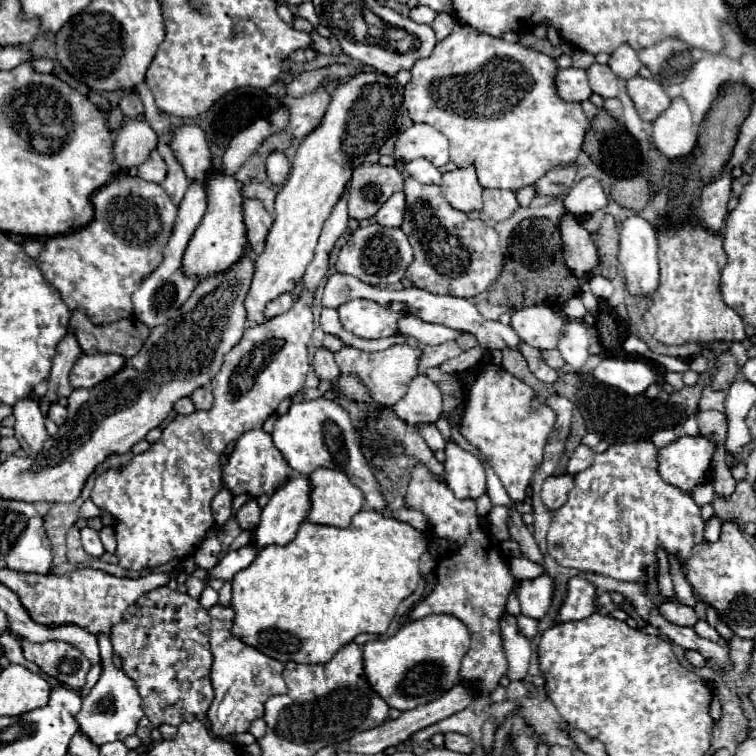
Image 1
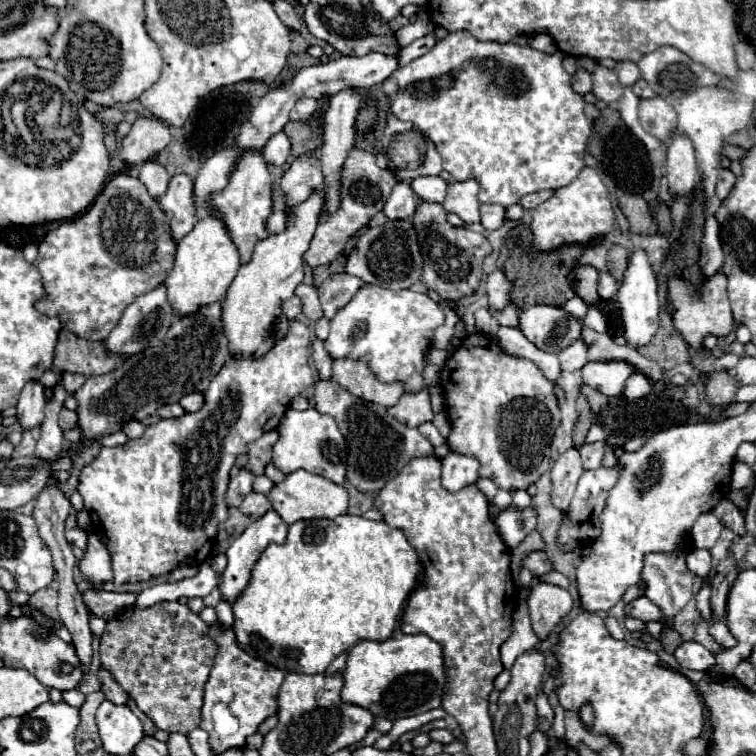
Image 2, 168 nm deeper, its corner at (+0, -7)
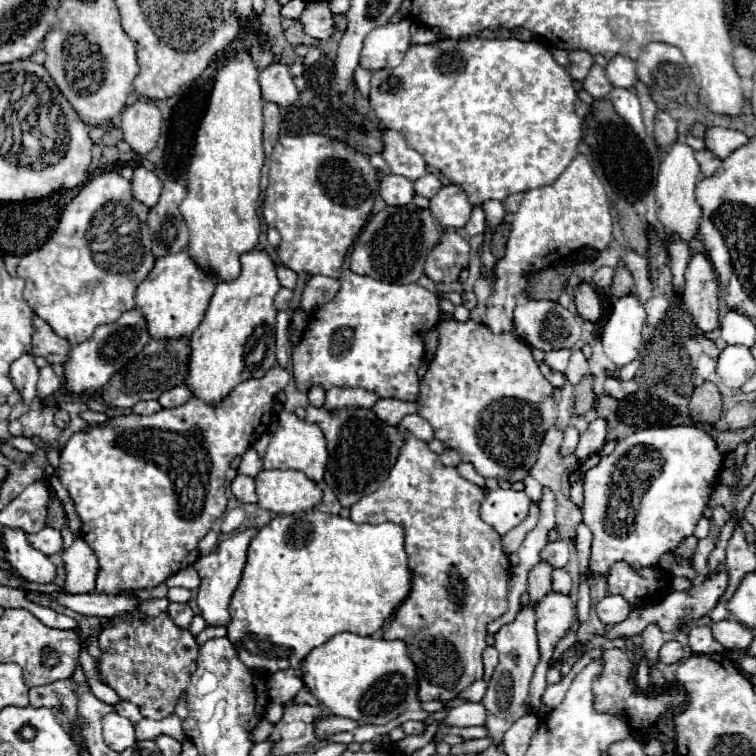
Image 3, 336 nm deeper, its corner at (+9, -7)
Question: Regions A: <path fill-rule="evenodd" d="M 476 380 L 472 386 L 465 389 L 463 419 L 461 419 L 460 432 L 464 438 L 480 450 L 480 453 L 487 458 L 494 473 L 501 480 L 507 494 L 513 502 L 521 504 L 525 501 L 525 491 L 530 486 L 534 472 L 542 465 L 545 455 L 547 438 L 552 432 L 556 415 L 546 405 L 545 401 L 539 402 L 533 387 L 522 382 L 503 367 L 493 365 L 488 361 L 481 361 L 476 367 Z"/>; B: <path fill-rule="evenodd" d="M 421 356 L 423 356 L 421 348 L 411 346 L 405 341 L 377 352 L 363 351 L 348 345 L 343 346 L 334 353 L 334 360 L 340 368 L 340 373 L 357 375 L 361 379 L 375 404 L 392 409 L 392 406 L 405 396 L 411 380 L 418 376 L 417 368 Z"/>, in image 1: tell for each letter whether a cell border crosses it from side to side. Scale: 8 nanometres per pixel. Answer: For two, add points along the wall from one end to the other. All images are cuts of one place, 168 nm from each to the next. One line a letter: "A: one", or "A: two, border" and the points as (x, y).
A: one
B: one

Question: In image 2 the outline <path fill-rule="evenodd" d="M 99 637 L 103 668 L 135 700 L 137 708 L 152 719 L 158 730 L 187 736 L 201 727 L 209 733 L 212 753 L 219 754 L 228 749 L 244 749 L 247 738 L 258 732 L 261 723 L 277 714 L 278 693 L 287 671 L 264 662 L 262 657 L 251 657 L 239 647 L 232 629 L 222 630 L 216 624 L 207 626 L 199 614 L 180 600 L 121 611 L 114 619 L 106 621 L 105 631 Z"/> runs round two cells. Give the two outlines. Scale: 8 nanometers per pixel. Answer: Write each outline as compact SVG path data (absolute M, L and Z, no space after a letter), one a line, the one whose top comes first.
M180 600L121 611L106 621L105 631L99 636L101 663L158 730L187 736L201 723L204 685L217 652L209 629L199 614Z
M214 624L209 634L216 643L217 652L204 685L199 727L209 733L212 753L219 754L228 749L244 749L247 738L258 732L261 723L277 714L278 693L287 671L264 662L262 657L256 659L245 653L232 629L222 630Z

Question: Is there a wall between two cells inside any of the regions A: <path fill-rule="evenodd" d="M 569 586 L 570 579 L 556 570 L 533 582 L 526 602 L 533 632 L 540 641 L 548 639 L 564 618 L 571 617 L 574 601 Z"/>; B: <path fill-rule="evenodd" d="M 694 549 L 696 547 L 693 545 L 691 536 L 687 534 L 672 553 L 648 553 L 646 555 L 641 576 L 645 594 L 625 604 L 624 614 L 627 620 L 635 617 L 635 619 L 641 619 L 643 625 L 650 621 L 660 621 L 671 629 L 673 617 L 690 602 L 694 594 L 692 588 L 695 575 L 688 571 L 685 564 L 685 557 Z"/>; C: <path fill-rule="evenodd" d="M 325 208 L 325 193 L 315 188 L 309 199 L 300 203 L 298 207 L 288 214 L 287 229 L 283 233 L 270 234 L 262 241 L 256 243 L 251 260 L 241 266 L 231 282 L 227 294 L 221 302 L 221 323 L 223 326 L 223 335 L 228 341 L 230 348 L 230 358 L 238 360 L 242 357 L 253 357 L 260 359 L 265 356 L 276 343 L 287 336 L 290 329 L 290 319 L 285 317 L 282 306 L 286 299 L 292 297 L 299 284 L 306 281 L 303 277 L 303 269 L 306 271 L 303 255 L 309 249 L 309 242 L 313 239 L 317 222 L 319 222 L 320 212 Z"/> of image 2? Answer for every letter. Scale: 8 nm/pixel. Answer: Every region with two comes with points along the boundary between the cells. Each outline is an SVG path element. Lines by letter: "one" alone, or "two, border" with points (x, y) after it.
A: two, border (539, 581), (551, 582), (567, 589)
B: two, border (645, 594), (661, 612), (660, 620)
C: one

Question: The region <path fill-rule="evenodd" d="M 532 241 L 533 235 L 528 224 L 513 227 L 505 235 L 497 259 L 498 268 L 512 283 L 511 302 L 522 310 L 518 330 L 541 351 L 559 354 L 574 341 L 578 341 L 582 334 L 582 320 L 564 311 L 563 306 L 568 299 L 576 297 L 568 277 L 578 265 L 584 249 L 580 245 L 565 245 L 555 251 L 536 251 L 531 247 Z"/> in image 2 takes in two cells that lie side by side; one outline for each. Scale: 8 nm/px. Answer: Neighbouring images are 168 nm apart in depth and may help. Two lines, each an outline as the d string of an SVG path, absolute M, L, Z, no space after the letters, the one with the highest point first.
M519 224L505 235L503 247L500 249L498 268L512 283L511 302L520 310L539 304L563 307L568 299L576 297L569 285L568 277L571 270L578 265L584 249L580 245L565 245L555 251L536 251L531 247L532 241L530 226Z
M539 304L522 310L518 330L523 332L527 340L534 343L535 347L541 349L541 351L559 354L560 351L581 338L582 327L582 320L576 319L573 315L564 311L563 307Z

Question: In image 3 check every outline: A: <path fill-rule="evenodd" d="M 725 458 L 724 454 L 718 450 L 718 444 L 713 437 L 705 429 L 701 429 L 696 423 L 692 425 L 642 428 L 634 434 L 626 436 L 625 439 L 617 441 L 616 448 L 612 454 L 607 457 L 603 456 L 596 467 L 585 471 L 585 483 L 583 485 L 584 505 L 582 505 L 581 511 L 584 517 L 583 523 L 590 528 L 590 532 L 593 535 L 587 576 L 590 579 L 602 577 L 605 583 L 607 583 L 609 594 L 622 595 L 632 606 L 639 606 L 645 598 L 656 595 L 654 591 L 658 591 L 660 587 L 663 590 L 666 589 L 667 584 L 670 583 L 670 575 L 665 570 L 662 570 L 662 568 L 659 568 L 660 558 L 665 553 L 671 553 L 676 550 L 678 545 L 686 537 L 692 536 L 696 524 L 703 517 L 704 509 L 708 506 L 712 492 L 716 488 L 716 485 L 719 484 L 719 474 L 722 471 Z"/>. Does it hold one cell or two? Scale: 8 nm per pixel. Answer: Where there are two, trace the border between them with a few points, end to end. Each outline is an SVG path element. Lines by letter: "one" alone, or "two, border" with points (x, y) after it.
A: two, border (658, 568), (632, 569), (623, 561), (618, 561), (604, 579)

